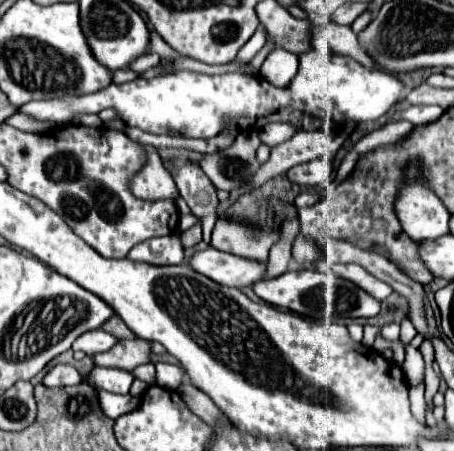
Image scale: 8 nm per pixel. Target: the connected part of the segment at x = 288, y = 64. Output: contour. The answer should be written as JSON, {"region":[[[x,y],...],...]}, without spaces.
{"region":[[[274,49],[260,67],[260,75],[272,85],[286,87],[298,73],[298,55],[286,49]]]}

